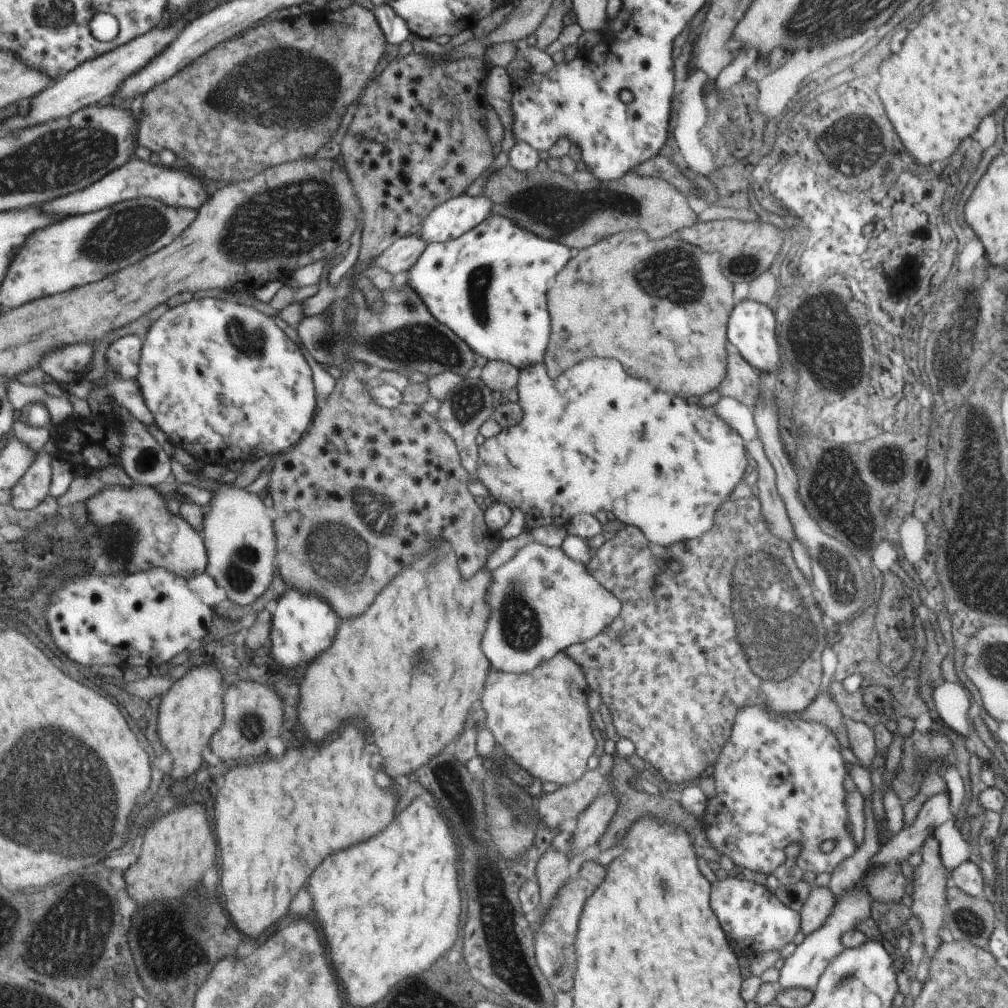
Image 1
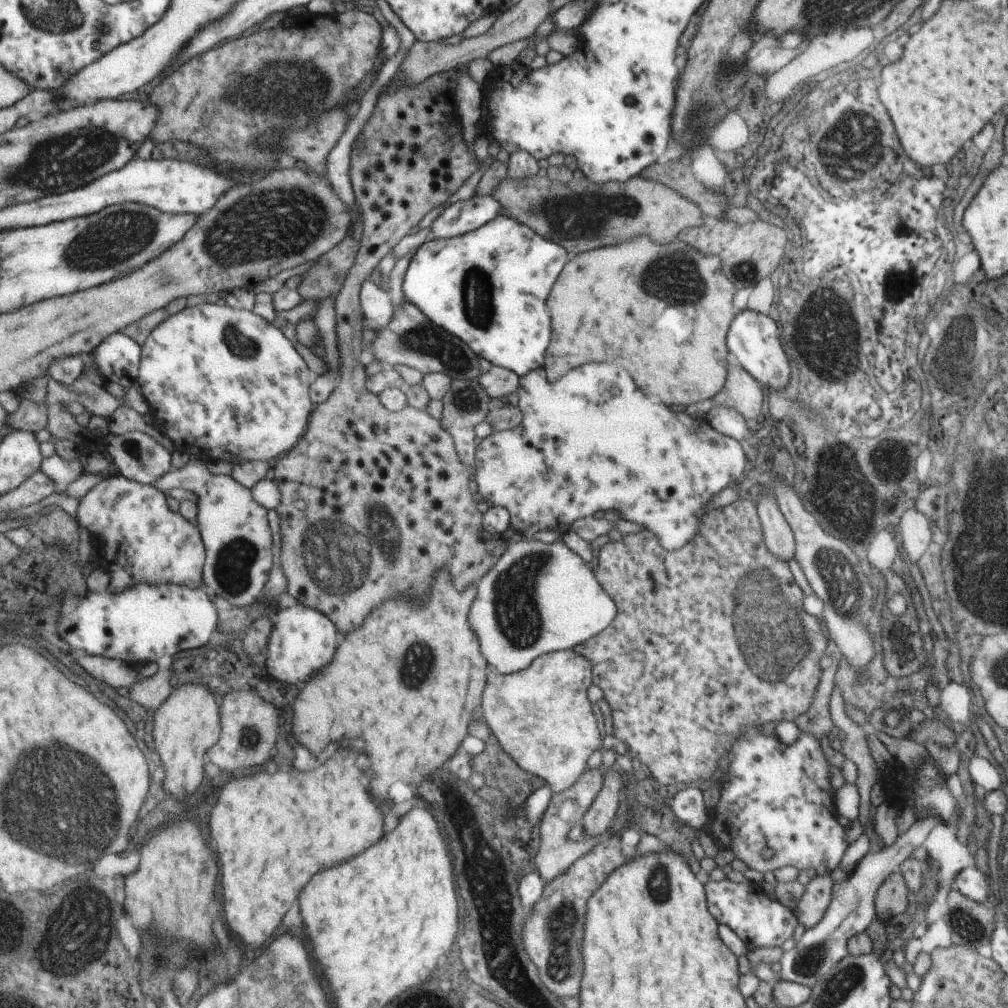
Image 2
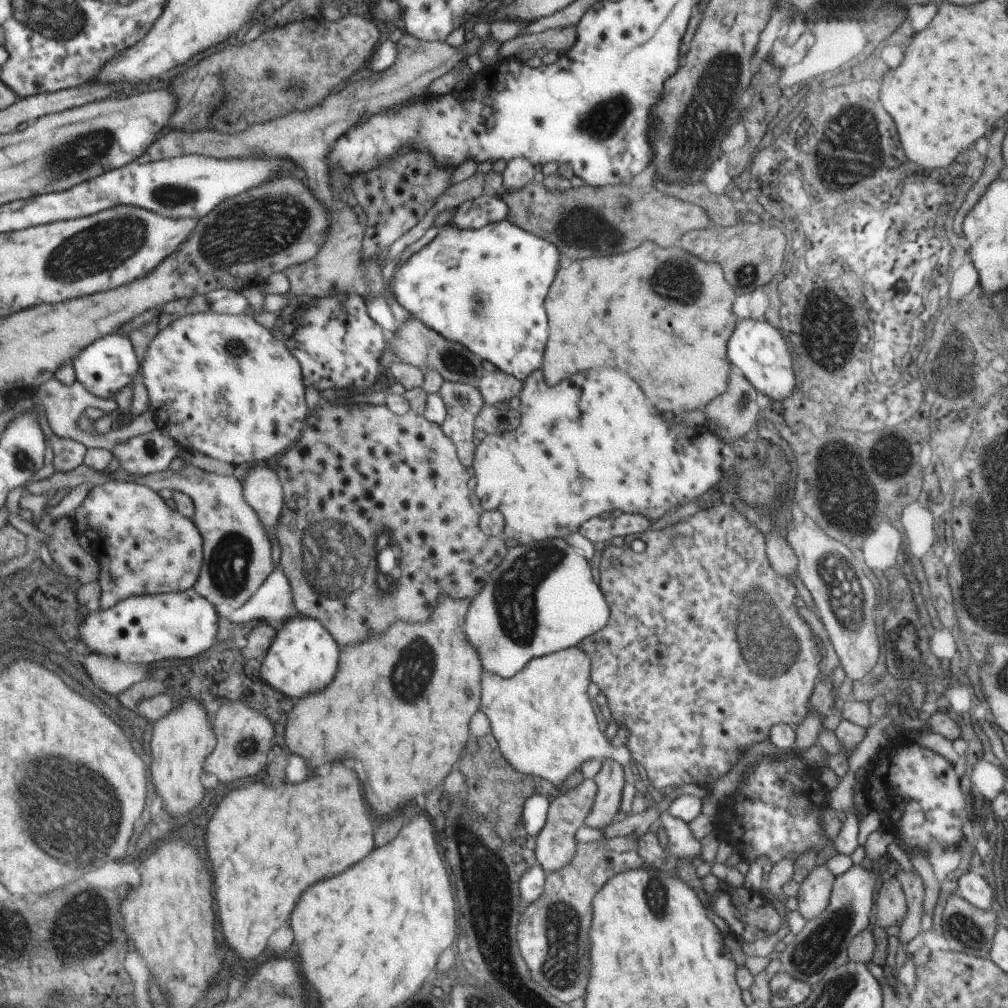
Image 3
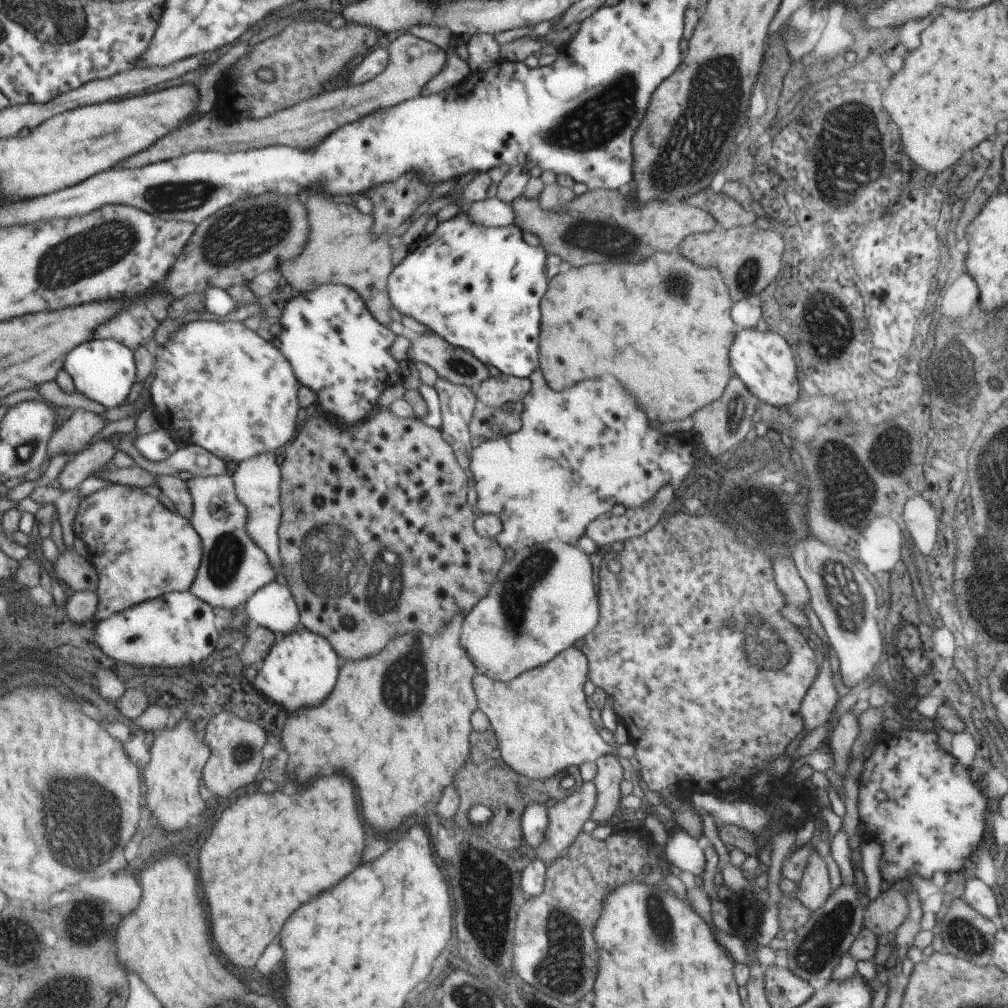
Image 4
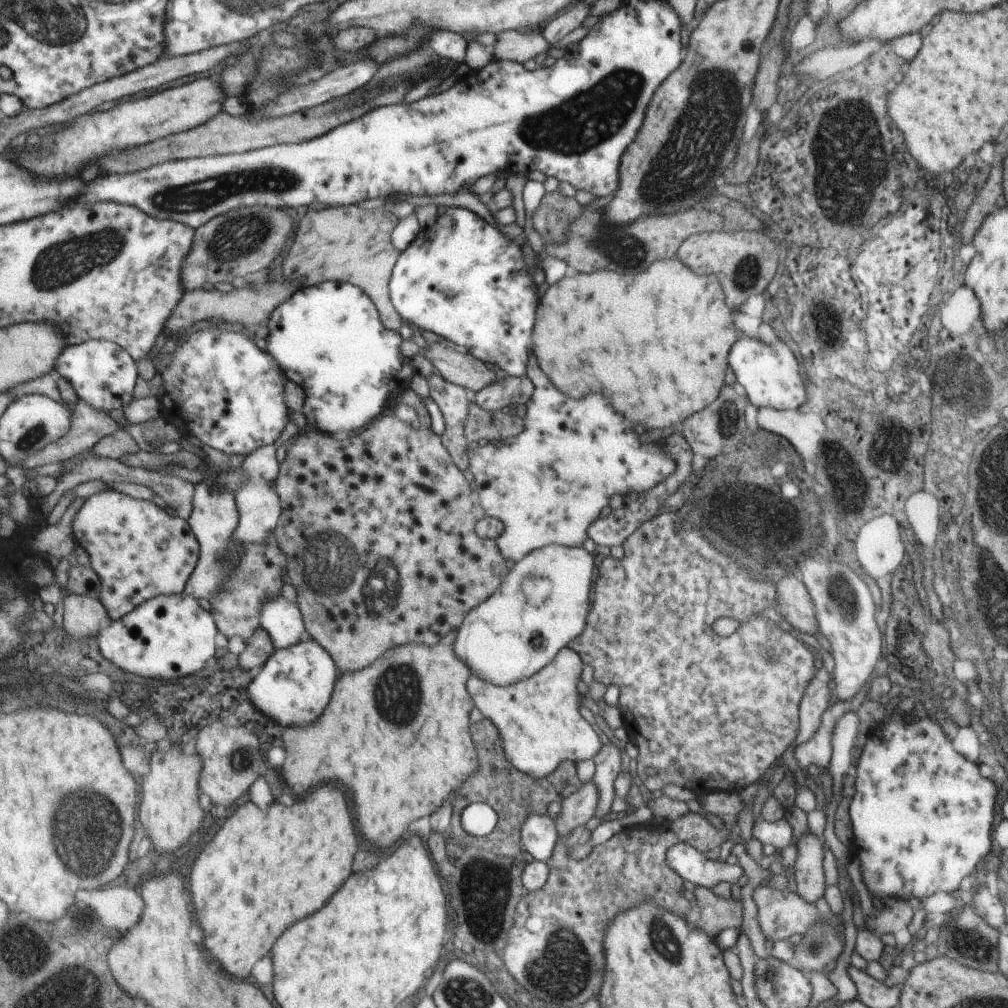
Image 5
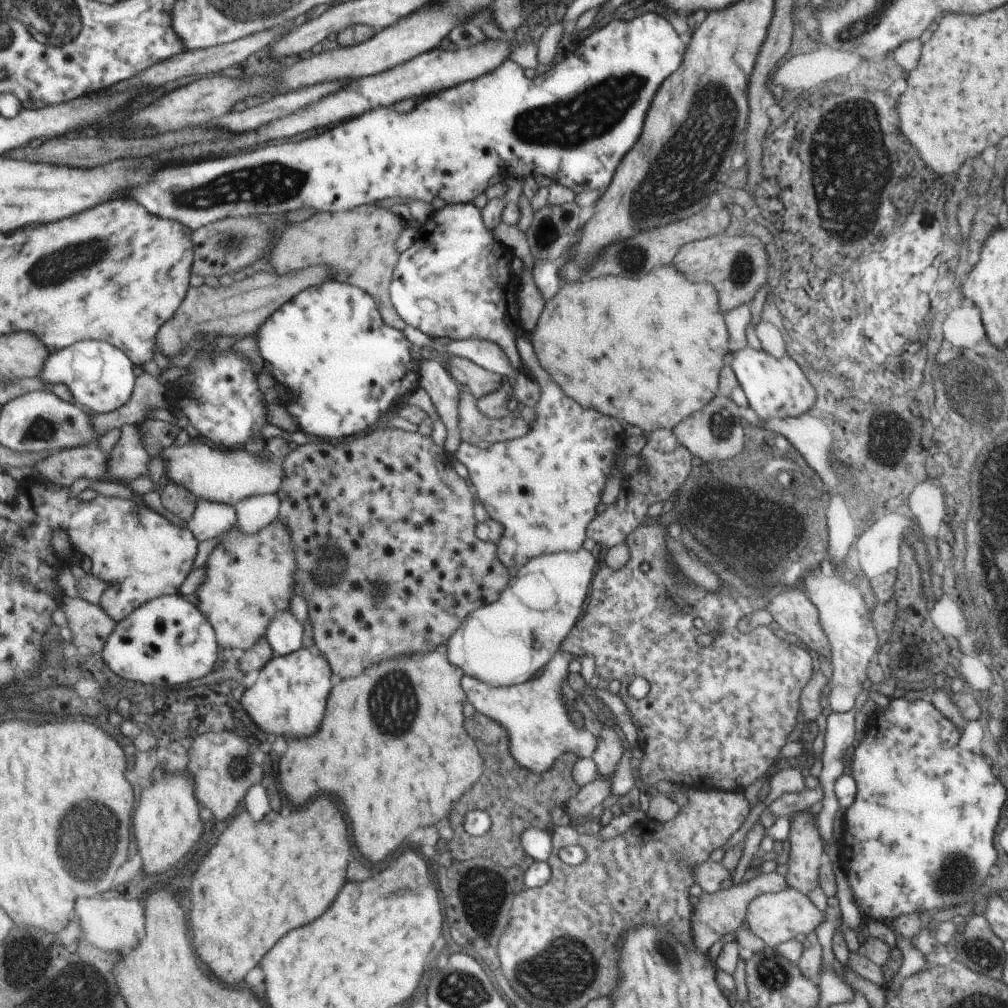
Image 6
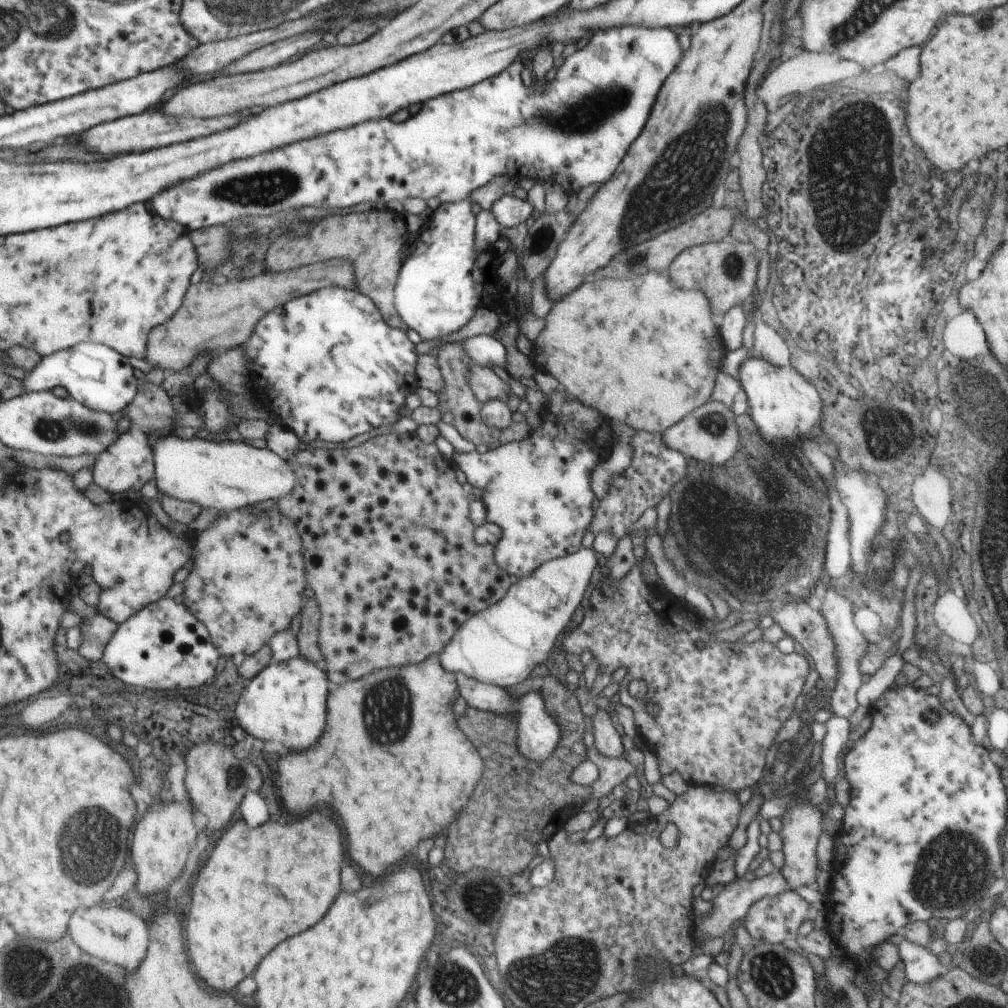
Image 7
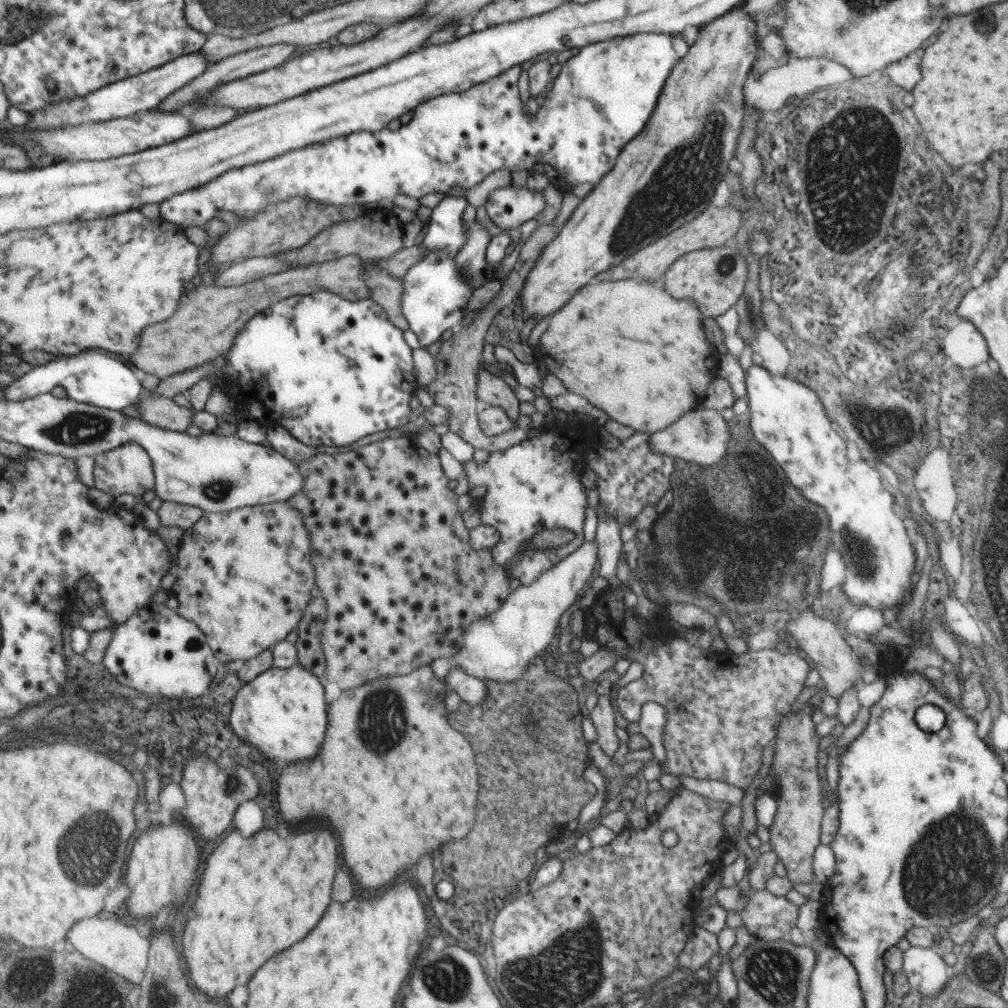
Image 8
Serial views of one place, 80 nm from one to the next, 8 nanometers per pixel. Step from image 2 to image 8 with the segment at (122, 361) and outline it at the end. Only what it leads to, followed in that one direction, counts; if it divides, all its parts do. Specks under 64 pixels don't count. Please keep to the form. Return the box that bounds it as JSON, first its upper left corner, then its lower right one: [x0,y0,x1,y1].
[3,350,144,411]

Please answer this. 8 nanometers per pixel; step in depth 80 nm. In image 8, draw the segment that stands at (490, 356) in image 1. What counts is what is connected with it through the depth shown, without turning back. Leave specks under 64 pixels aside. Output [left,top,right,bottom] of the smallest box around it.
[403,196,474,347]

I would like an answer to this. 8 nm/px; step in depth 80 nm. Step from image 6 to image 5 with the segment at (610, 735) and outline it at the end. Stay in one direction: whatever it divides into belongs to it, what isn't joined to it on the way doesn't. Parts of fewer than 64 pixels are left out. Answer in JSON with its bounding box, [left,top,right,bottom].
[592,739,622,818]

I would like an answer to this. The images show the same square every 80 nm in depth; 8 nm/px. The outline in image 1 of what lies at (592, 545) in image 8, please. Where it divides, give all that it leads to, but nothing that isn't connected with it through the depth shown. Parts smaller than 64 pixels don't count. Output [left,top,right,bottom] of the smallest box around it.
[482,542,621,673]

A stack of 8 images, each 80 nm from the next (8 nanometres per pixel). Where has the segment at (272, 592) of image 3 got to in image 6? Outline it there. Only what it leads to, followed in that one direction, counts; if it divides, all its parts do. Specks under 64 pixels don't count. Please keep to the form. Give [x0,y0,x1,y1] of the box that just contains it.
[265,610,303,656]

